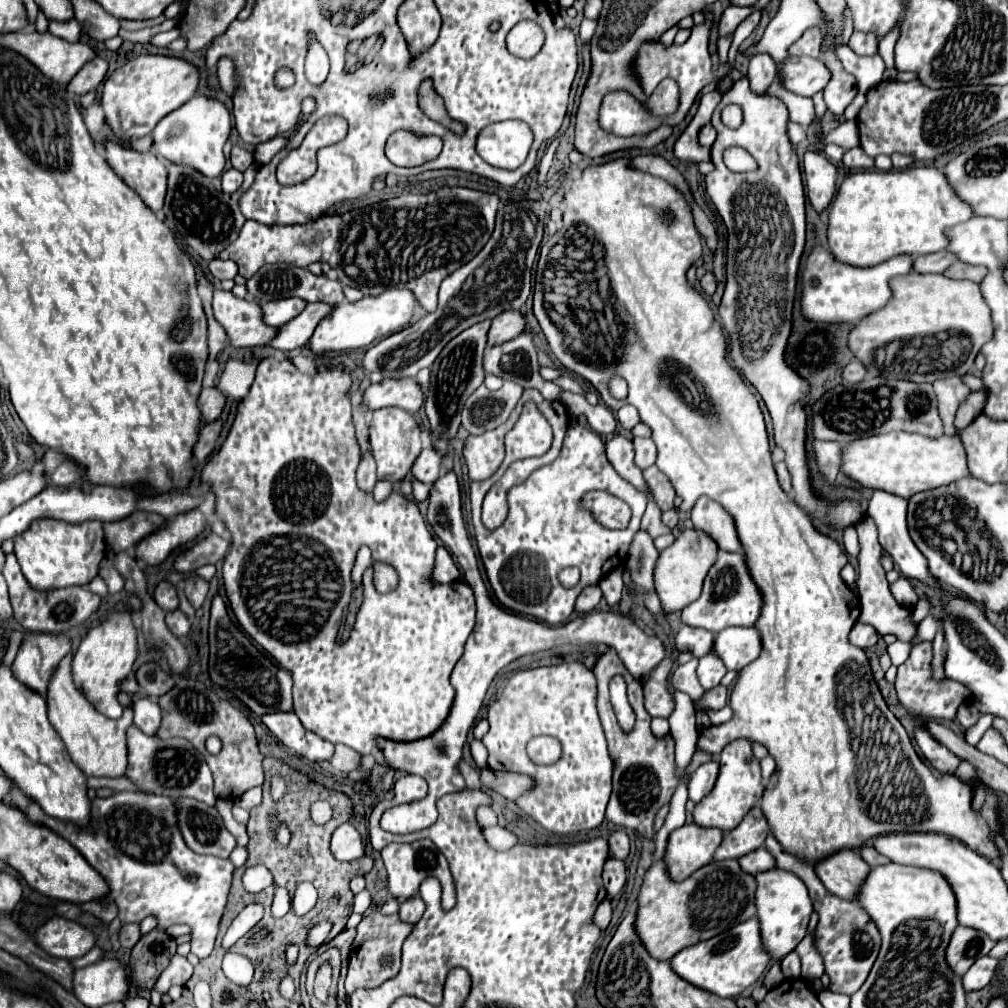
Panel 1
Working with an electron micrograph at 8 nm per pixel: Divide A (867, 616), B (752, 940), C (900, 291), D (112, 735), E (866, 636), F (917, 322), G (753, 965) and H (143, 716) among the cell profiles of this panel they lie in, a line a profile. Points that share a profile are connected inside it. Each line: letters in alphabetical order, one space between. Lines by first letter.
A
B G
C F
D
E
H

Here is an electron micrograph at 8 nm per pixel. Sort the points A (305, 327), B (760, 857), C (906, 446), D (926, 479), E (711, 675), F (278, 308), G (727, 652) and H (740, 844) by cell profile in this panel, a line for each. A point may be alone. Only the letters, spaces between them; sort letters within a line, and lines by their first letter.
A
B
C D
E
F
G
H

